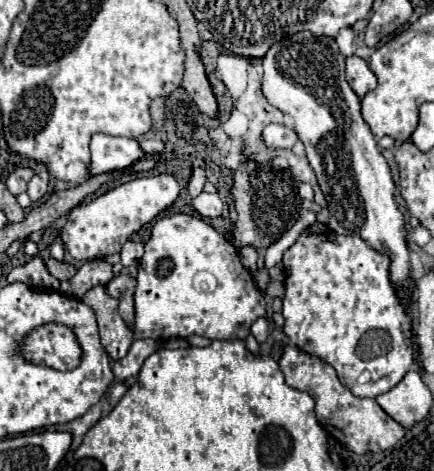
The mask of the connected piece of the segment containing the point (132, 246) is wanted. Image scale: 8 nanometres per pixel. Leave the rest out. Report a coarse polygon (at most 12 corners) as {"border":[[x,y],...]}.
{"border":[[126,241],[120,255],[124,267],[134,267],[142,259],[144,245]]}

